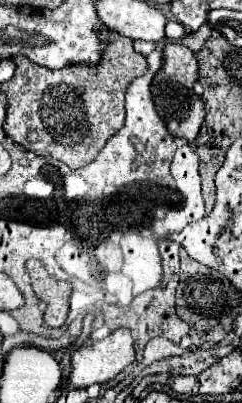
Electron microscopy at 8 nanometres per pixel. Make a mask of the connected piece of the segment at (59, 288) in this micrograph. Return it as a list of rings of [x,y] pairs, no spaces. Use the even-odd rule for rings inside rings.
[[[29,260],[27,262],[27,272],[31,276],[31,286],[33,292],[47,304],[45,306],[45,322],[51,328],[61,328],[67,320],[69,312],[69,296],[71,296],[71,284],[61,282],[53,278],[39,260]]]

